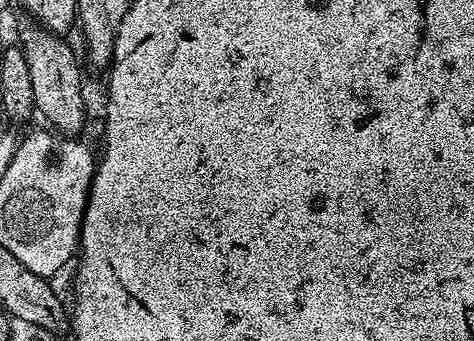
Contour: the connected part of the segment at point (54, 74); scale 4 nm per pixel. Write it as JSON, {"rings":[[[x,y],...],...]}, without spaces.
{"rings":[[[25,18],[19,26],[18,43],[30,67],[35,110],[50,123],[47,124],[54,131],[73,136],[85,124],[85,100],[79,64],[72,48],[63,40],[60,35],[47,31],[29,18]]]}

